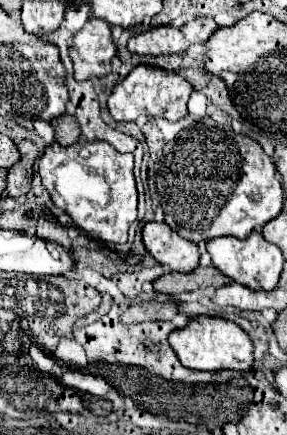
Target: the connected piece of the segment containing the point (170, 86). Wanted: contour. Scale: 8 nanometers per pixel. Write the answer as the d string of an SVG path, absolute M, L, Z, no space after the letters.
M138 66L134 68L120 84L114 86L108 98L108 110L114 120L138 120L138 118L166 118L176 122L188 114L186 104L192 94L192 88L182 76L174 76L174 72L162 72L160 68Z

